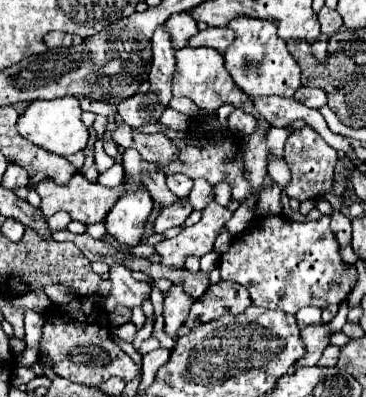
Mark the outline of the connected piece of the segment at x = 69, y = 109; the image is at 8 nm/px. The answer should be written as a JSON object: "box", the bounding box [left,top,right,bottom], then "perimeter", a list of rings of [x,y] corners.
{"box":[16,98,88,156],"perimeter":[[[56,98],[56,100],[46,100],[46,102],[32,102],[20,114],[16,130],[20,136],[26,140],[34,142],[36,146],[42,146],[44,150],[50,150],[52,154],[58,156],[70,156],[86,148],[88,144],[88,128],[80,120],[80,102],[76,98]]]}

